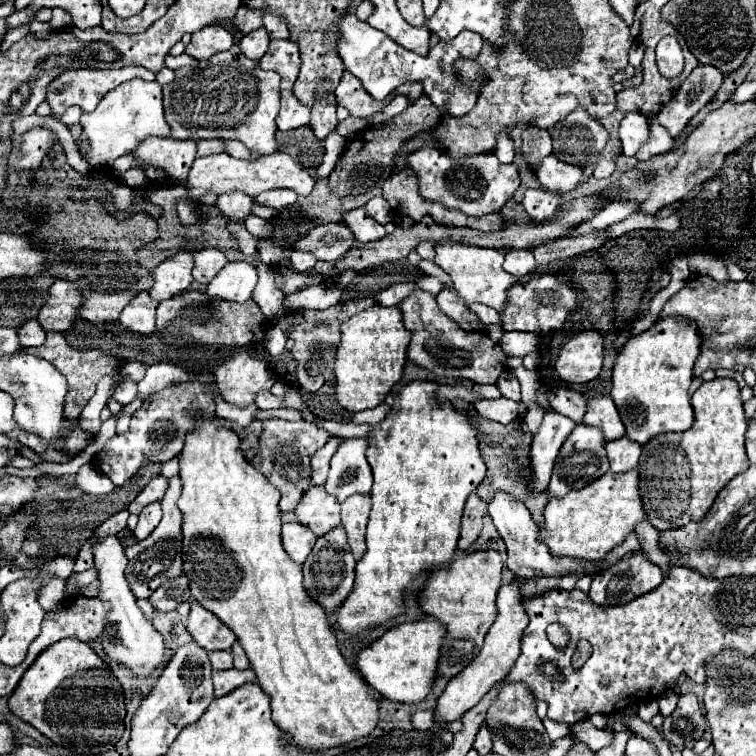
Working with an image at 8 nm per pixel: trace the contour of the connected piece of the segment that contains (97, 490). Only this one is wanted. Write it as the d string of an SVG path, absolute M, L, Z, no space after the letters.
M81 468L77 472L77 486L87 494L107 494L113 490L113 482L97 468Z

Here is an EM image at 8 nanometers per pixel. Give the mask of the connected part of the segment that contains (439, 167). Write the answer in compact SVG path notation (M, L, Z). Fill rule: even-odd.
M423 148L407 156L409 168L419 178L419 192L427 200L439 200L447 208L459 208L469 216L499 212L505 202L517 192L521 180L515 164L499 164L497 156L477 154L467 158L451 158L443 150Z

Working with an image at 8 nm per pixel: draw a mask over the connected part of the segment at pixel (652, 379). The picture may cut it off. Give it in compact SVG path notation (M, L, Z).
M665 316L649 330L631 336L613 366L611 398L615 400L627 436L639 444L663 432L685 432L693 424L689 386L693 364L699 356L701 332L697 324L681 316Z

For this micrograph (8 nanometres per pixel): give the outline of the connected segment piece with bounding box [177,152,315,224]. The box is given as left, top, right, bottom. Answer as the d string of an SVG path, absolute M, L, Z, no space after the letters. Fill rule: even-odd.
M283 152L261 156L259 160L237 160L229 154L213 154L213 156L197 158L193 168L189 170L189 176L185 182L187 194L177 202L177 218L181 224L195 224L201 216L201 210L195 208L193 204L197 204L199 198L207 192L215 196L221 196L223 192L243 192L249 198L255 198L265 190L291 188L299 196L309 196L313 186L315 186L315 176L311 176L303 166L299 166L289 154L283 154Z

